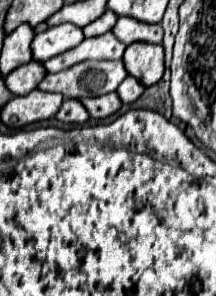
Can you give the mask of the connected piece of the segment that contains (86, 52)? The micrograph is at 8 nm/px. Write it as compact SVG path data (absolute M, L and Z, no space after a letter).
M108 31L104 35L84 39L74 49L60 53L58 57L52 57L50 61L46 61L44 67L48 73L56 73L56 71L68 69L80 61L88 61L88 59L122 59L124 49L126 49L126 45L122 45L122 41L118 41L114 37L114 33Z

